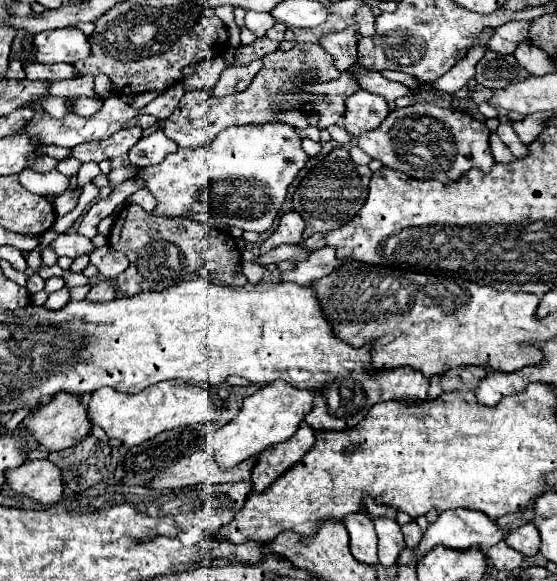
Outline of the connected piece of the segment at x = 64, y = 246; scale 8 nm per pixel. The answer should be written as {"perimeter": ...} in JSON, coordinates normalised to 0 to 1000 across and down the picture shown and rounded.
{"perimeter":[[[106,403],[102,413],[92,417],[95,430],[102,434],[102,441],[124,441],[124,444],[138,444],[149,437],[163,437],[171,430],[167,417],[145,403]]]}

